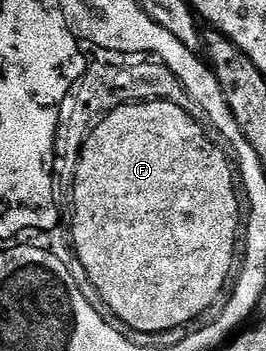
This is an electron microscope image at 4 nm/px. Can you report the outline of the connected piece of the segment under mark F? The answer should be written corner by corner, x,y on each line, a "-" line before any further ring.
174,99
141,100
130,104
120,104
118,108
108,112
88,131
79,148
79,163
75,165
75,183
71,185
69,201
69,243
75,249
78,267
83,267
89,283
95,287
97,295
103,299
102,307
106,309
124,329
135,332
171,332
174,328
186,329
202,312
207,312
215,304
219,295
224,295
223,287
233,276
237,264
237,248
235,243
241,240
241,196
237,191
237,172
229,159
228,153
218,148
207,137
208,129
198,124
182,103

